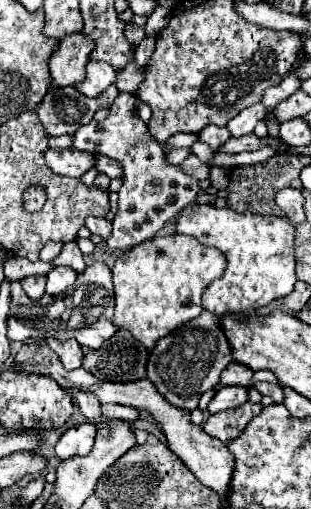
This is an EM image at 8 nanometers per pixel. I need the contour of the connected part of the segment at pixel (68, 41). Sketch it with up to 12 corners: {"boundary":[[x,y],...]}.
{"boundary":[[67,36],[49,60],[55,88],[85,76],[91,40]]}

